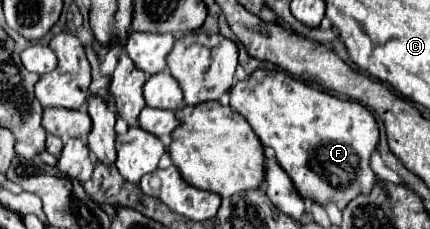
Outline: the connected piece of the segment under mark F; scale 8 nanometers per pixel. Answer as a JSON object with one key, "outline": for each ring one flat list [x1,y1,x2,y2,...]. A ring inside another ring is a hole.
{"outline":[[257,69,249,79,237,81,231,87,231,107,249,121,259,141,265,147,273,149,277,163,287,171,295,189,301,193,301,199,317,203,321,207,333,203,343,211,353,197,371,193,375,185,381,185,381,179,369,165,371,155,377,149,379,125,365,105,313,89,305,81,293,79,281,71]]}

